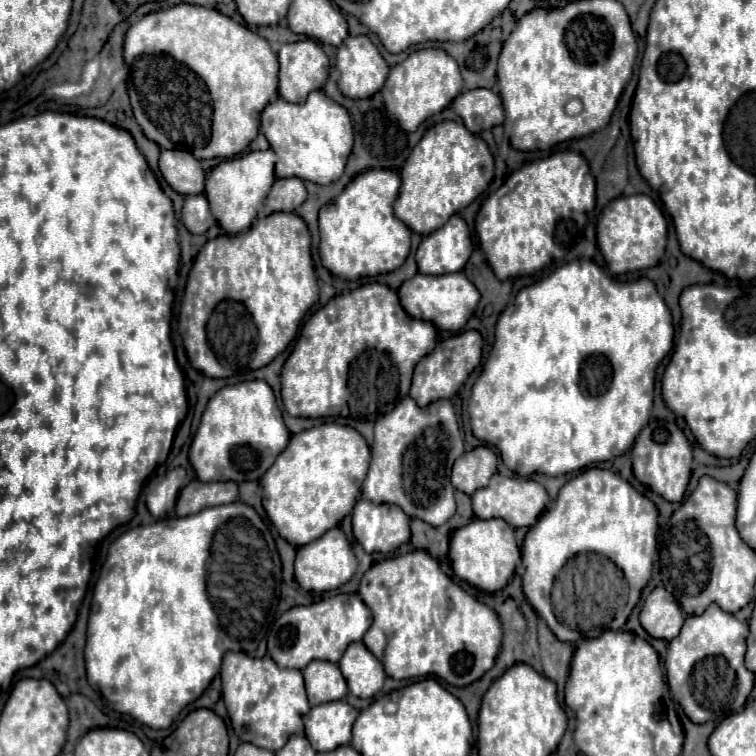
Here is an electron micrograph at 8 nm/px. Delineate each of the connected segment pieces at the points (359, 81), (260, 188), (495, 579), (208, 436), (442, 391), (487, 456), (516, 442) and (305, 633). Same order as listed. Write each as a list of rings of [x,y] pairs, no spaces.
[[[348,36],[336,52],[336,68],[340,72],[338,88],[350,98],[370,98],[384,86],[388,76],[388,64],[368,36]]]
[[[272,150],[264,152],[248,152],[244,156],[220,162],[206,176],[206,198],[210,202],[210,210],[218,224],[228,234],[238,234],[250,228],[252,220],[258,214],[258,208],[264,204],[264,198],[274,182],[274,162],[276,154]]]
[[[472,518],[466,526],[454,530],[450,540],[450,562],[452,570],[460,580],[484,590],[496,592],[502,590],[514,574],[516,564],[520,562],[520,550],[514,540],[514,528],[500,518],[480,520]]]
[[[248,380],[226,386],[210,398],[190,446],[190,464],[202,482],[258,480],[274,464],[288,440],[290,432],[276,406],[270,384],[264,380]]]
[[[466,330],[462,334],[438,342],[436,348],[428,356],[424,356],[420,364],[416,364],[410,396],[420,406],[428,406],[440,398],[452,398],[458,392],[458,388],[464,384],[468,374],[480,364],[480,360],[482,360],[482,336],[476,330]]]
[[[478,446],[460,456],[452,466],[452,486],[460,492],[472,494],[474,490],[484,488],[494,472],[496,454],[486,446]]]
[[[578,258],[574,262],[568,262],[542,278],[540,282],[522,288],[514,302],[504,308],[504,312],[498,318],[496,324],[496,342],[492,346],[492,352],[484,364],[482,374],[472,386],[472,396],[468,402],[468,414],[470,414],[470,428],[478,440],[484,440],[500,450],[500,456],[504,464],[516,472],[518,476],[530,476],[530,474],[546,474],[546,476],[562,476],[576,470],[582,470],[586,466],[592,466],[596,462],[614,460],[616,456],[628,452],[644,424],[650,420],[652,410],[652,390],[654,390],[654,378],[656,368],[660,362],[670,354],[674,346],[674,327],[672,314],[660,294],[656,292],[654,282],[648,278],[638,278],[634,282],[618,282],[612,276],[608,276],[596,262],[590,258]]]
[[[336,594],[310,606],[294,606],[286,610],[268,636],[268,654],[282,668],[302,670],[310,660],[338,662],[348,644],[360,642],[370,626],[368,606],[358,594]]]

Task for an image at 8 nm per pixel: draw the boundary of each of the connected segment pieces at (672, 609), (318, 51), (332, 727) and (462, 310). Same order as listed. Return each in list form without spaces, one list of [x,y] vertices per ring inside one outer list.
[[[656,586],[648,594],[640,612],[642,628],[652,638],[662,638],[668,642],[680,634],[684,618],[684,612],[676,604],[676,600],[672,600],[672,594],[664,586]]]
[[[306,38],[284,44],[278,52],[280,84],[278,94],[286,102],[304,104],[312,90],[320,90],[328,78],[328,56],[318,42]]]
[[[346,700],[318,704],[308,712],[308,716],[304,716],[306,738],[316,752],[328,752],[340,744],[348,744],[356,716],[358,710]]]
[[[452,272],[448,276],[416,274],[414,278],[406,280],[398,288],[398,296],[400,296],[402,308],[412,318],[428,320],[434,326],[438,326],[440,330],[450,330],[450,332],[458,332],[468,322],[468,318],[472,316],[472,312],[480,300],[476,286],[466,278],[464,272]]]

